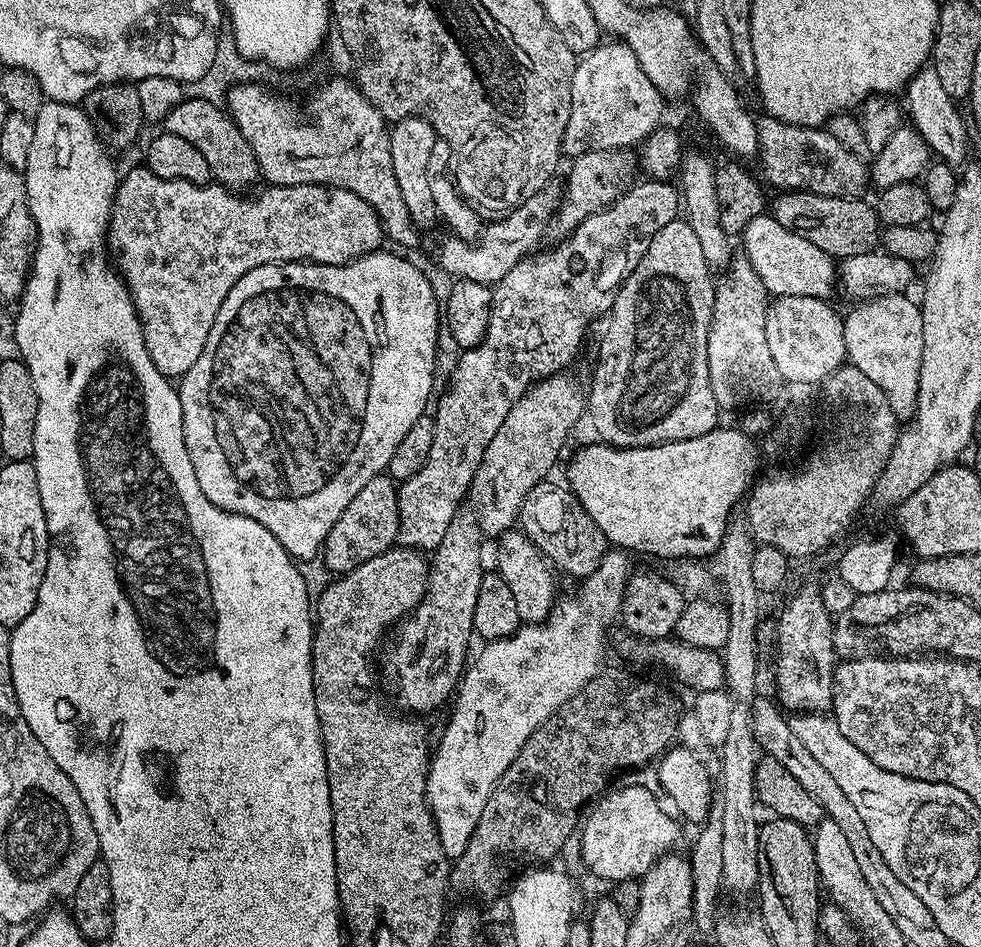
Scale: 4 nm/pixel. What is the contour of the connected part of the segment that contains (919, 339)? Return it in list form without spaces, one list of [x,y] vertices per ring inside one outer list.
[[[907,295],[879,296],[863,301],[844,319],[847,359],[887,396],[897,421],[911,421],[917,406],[918,378],[925,353],[923,309]]]

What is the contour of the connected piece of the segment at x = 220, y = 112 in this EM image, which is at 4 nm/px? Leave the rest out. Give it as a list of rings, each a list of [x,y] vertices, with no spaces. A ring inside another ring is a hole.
[[[184,98],[180,104],[170,110],[166,119],[167,131],[178,134],[178,138],[186,138],[190,146],[195,146],[210,165],[212,178],[221,188],[237,194],[247,193],[256,183],[261,183],[258,158],[254,158],[254,150],[250,150],[250,142],[242,138],[242,130],[233,122],[231,116],[221,105],[213,101]]]

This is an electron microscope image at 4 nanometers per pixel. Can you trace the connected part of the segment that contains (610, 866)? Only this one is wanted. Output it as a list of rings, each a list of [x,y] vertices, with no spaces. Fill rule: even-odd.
[[[632,784],[611,792],[601,795],[591,805],[592,813],[583,817],[579,829],[581,857],[589,870],[601,878],[613,882],[640,880],[671,849],[668,847],[679,838],[680,828],[660,809],[650,789]]]

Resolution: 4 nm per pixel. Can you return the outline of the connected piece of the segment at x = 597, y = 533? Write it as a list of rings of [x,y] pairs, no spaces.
[[[552,478],[540,480],[538,486],[534,486],[530,494],[526,494],[518,524],[532,539],[534,546],[539,548],[557,569],[560,567],[570,576],[583,578],[598,570],[602,558],[610,550],[610,545],[602,530],[594,526],[594,518],[586,514],[571,488],[560,484],[555,484]]]

